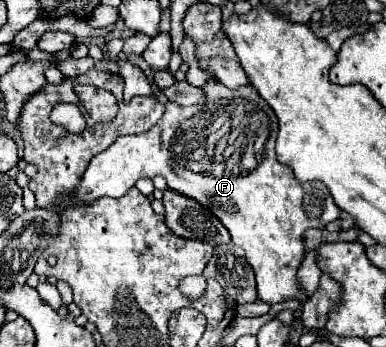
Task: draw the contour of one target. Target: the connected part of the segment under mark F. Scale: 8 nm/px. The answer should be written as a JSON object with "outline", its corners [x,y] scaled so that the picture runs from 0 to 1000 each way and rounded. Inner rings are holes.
{"outline":[[[544,228],[523,245],[523,297],[472,308],[451,291],[430,297],[420,343],[373,383],[306,395],[275,435],[238,452],[212,527],[197,545],[197,573],[233,585],[259,568],[316,568],[347,527],[373,510],[420,504],[446,550],[487,562],[492,573],[544,597],[544,608],[591,660],[601,695],[637,723],[637,752],[653,764],[668,816],[668,862],[689,873],[725,873],[736,862],[793,867],[767,810],[767,781],[788,735],[782,671],[803,654],[839,660],[845,643],[870,637],[881,602],[870,597],[855,550],[834,527],[777,527],[756,487],[715,464],[710,406],[720,383],[720,343],[699,303],[648,245],[591,256],[585,245]]]}

